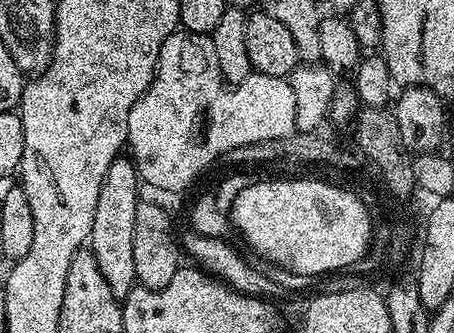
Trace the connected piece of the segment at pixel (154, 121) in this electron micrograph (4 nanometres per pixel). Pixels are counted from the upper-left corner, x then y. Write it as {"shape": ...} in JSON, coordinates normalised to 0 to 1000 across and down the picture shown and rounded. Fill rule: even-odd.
{"shape":[[[388,90],[355,138],[348,204],[330,261],[286,327],[284,360],[278,363],[280,444],[317,556],[328,553],[359,577],[399,577],[480,468],[493,471],[513,444],[623,414],[648,399],[650,366],[652,291],[634,237],[555,216],[540,243],[513,261],[485,216],[480,129],[467,123],[458,102]],[[445,366],[452,372],[452,411],[441,408]]]}

